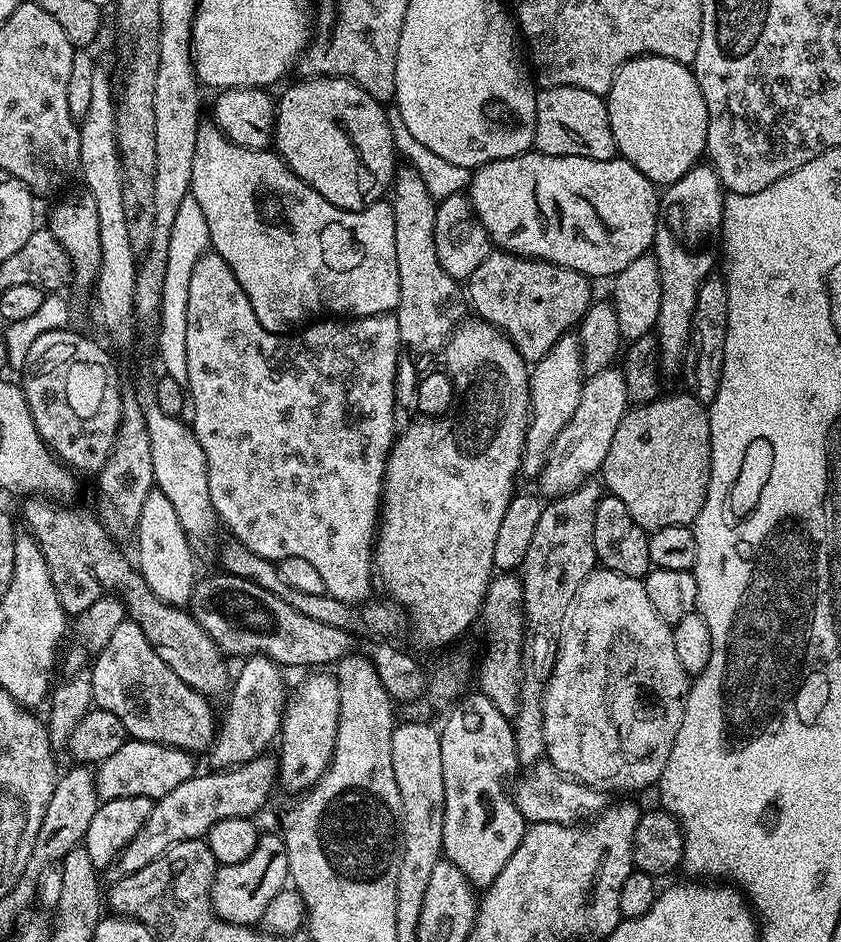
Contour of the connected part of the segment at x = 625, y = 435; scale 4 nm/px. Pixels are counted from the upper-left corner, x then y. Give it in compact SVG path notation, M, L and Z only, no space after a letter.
M684 390L673 396L661 394L649 404L629 407L628 412L618 422L618 431L610 441L610 450L602 469L602 484L611 495L622 498L630 518L638 522L644 531L651 534L662 530L662 526L695 525L698 514L708 497L710 478L710 422L708 408L700 404Z

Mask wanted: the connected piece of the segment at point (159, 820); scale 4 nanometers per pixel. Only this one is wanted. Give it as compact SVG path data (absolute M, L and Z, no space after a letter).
M265 754L254 758L250 762L240 765L239 768L227 770L208 770L205 776L194 774L186 778L186 782L181 782L175 790L170 790L161 800L155 801L150 810L150 818L146 818L146 826L134 834L134 838L116 858L116 863L107 869L106 875L109 881L115 882L121 876L134 874L134 870L142 870L142 866L147 866L149 862L154 862L154 858L162 858L162 854L168 852L170 846L178 842L187 840L198 840L207 837L208 831L222 818L252 818L264 808L264 803L272 796L272 787L275 789L278 784L278 760L275 755Z

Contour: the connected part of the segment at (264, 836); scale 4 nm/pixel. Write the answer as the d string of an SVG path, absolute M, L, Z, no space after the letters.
M261 833L254 853L240 863L219 865L211 886L211 904L215 913L231 924L254 926L264 917L270 902L289 881L289 856L279 834Z

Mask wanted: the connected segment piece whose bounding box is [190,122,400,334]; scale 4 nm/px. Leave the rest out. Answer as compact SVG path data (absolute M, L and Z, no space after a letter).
M212 122L201 123L197 130L190 194L198 202L198 206L202 206L211 251L213 253L216 251L223 264L230 266L230 270L234 270L234 278L238 278L238 286L242 286L242 290L250 298L250 306L254 310L258 322L262 322L262 326L267 332L288 334L295 329L292 328L295 324L308 326L321 318L355 318L395 313L400 291L398 290L398 254L394 254L394 210L391 203L372 204L368 208L363 208L361 212L342 210L326 198L322 198L322 194L318 194L318 190L314 190L306 182L302 182L302 178L294 175L285 164L284 158L277 156L275 151L238 146L227 140Z

